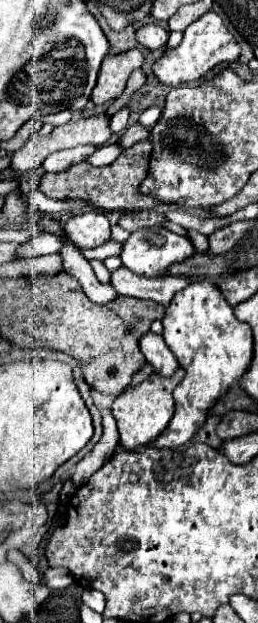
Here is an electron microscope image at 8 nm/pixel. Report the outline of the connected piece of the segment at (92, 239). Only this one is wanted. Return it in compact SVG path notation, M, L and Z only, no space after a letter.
M86 211L70 217L64 225L66 237L82 249L98 247L110 239L110 223L100 211Z

